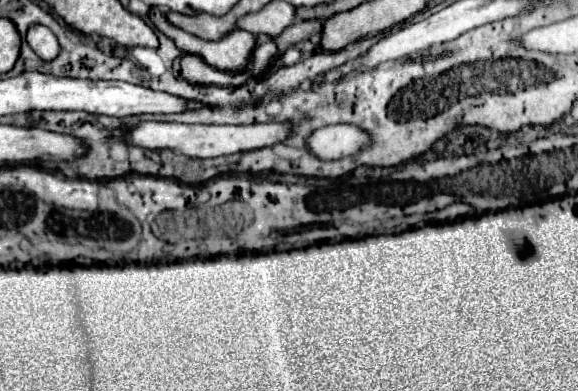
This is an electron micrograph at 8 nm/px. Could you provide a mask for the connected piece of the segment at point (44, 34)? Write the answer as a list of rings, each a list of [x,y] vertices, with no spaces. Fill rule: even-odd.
[[[31,26],[27,32],[27,42],[43,60],[53,60],[61,52],[57,36],[47,26]]]

